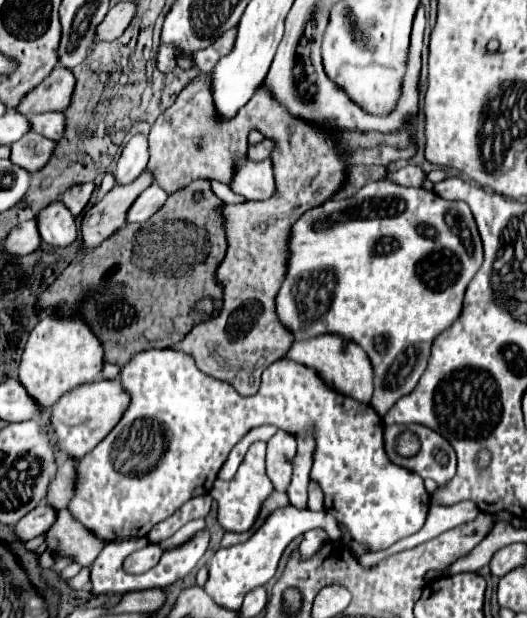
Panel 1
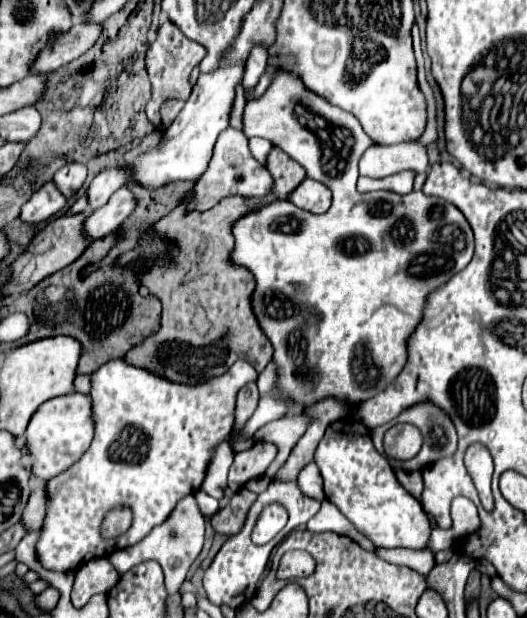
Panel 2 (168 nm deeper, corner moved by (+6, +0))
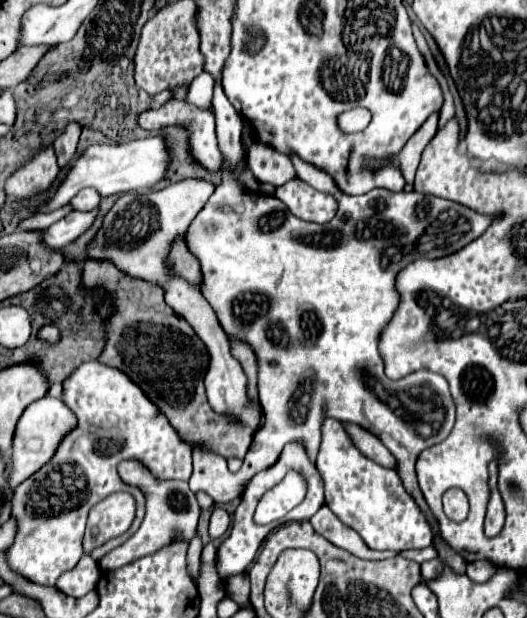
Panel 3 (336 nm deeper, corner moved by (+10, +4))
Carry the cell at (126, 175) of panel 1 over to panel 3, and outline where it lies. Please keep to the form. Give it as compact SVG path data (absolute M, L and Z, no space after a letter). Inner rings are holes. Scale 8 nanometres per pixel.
M93 188L81 190L81 192L71 200L73 208L75 208L75 210L83 210L83 212L97 208L99 202L101 202L101 194L97 194L97 190L93 190Z

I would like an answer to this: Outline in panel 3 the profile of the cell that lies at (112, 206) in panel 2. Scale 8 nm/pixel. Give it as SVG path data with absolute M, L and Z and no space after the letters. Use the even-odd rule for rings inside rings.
M99 208L89 210L89 212L73 210L65 218L61 218L59 222L55 222L47 230L43 230L45 244L53 246L53 248L63 248L63 246L75 242L81 234L85 234L93 226L93 222L97 218L97 212L99 212Z

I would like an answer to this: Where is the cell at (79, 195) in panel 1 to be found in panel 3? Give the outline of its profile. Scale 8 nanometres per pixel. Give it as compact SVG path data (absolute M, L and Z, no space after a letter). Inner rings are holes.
M71 124L63 136L57 138L57 142L53 142L53 148L55 148L55 156L57 156L57 164L59 168L65 168L75 152L77 152L77 142L79 142L79 134L81 134L81 128L77 124Z

